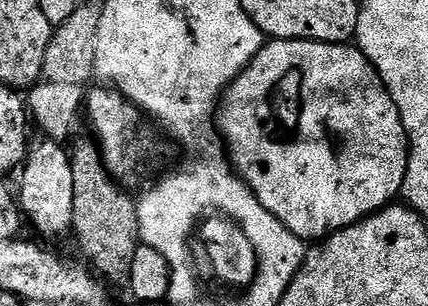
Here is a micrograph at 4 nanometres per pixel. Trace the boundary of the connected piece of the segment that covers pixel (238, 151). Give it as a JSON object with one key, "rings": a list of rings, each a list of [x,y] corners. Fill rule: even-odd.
{"rings":[[[280,38],[267,41],[258,55],[248,63],[236,76],[236,80],[223,93],[221,103],[216,115],[218,133],[226,147],[227,155],[235,172],[248,184],[248,188],[298,238],[303,240],[322,240],[343,230],[354,226],[371,214],[377,214],[385,206],[391,205],[401,195],[404,176],[408,172],[408,156],[410,155],[410,142],[406,139],[406,129],[400,120],[400,112],[388,96],[388,88],[380,80],[376,68],[363,56],[362,51],[354,44],[339,44],[337,42],[303,42],[301,38]]]}

